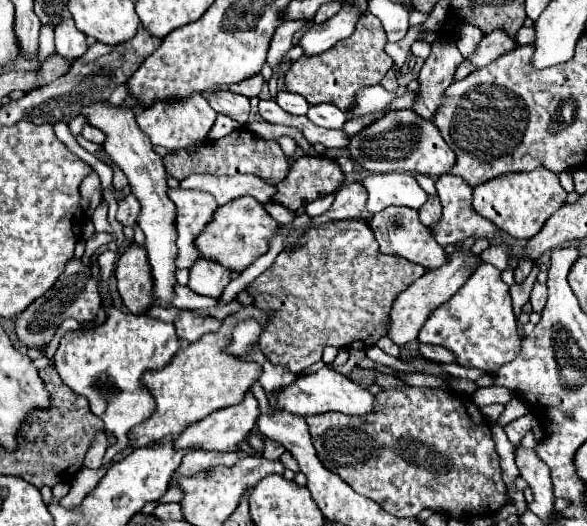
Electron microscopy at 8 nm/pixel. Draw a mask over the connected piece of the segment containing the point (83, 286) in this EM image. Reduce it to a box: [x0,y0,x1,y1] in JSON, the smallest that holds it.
[16,259,102,351]

